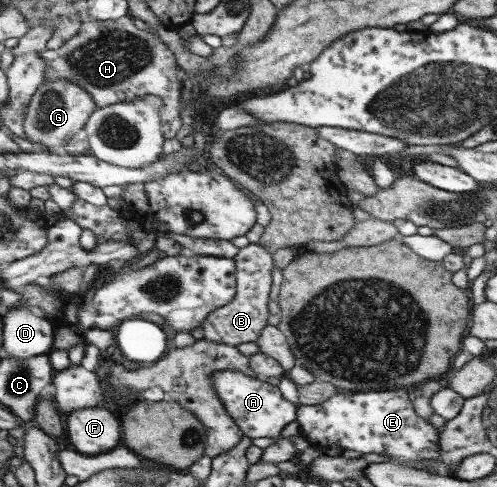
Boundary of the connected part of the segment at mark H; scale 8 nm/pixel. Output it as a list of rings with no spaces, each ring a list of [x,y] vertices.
[[[124,16],[120,19],[111,20],[90,20],[86,21],[81,31],[73,39],[58,50],[46,49],[41,52],[41,56],[46,61],[45,68],[46,82],[56,82],[64,79],[76,83],[90,93],[98,108],[118,104],[119,102],[133,101],[137,98],[148,96],[160,96],[165,100],[165,105],[161,108],[162,126],[166,139],[174,140],[174,136],[183,127],[182,122],[182,100],[180,100],[180,80],[178,80],[177,57],[173,49],[155,33],[138,30],[132,17]]]

